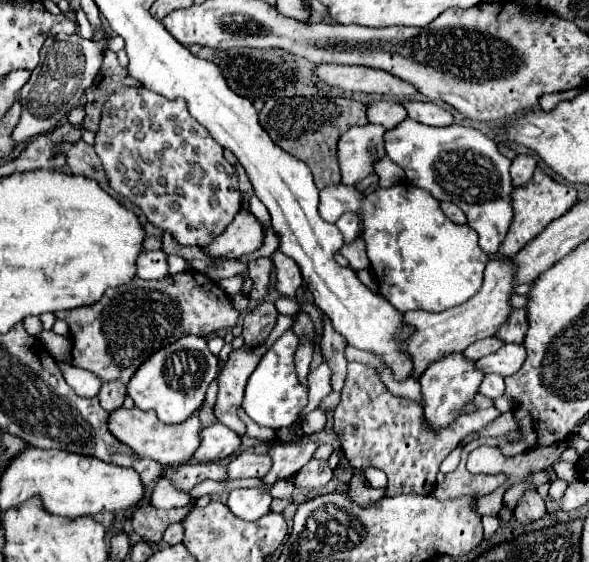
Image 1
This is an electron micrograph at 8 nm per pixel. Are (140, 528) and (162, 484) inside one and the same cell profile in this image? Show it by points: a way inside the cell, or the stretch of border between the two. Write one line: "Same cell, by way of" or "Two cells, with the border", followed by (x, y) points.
Two cells, with the border (148, 501), (153, 507), (163, 509), (188, 508)

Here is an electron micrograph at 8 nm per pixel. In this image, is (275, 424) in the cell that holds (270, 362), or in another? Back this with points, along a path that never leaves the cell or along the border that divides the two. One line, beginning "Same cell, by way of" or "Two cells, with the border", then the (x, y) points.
Same cell, by way of (266, 418)

